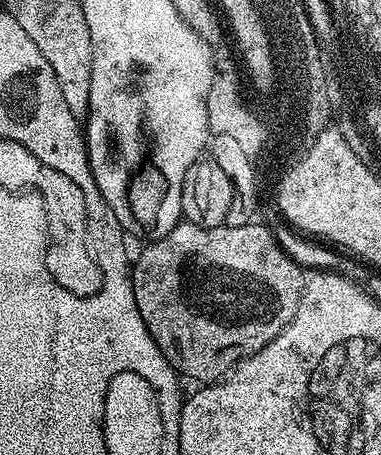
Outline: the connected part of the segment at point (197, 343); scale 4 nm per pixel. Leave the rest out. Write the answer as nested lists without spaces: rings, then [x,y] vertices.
[[[182,222],[175,225],[166,236],[150,239],[146,244],[149,245],[138,256],[136,253],[135,263],[132,265],[135,305],[138,306],[139,314],[146,323],[151,338],[159,346],[159,350],[167,358],[167,362],[171,362],[173,369],[182,377],[190,376],[193,380],[201,380],[197,382],[216,382],[222,379],[248,356],[254,356],[256,352],[263,350],[263,346],[267,346],[267,342],[274,340],[291,323],[295,318],[295,310],[299,310],[301,290],[305,287],[306,282],[303,269],[280,248],[272,236],[271,230],[266,228],[264,223],[250,222],[243,226],[231,226],[224,223],[220,228],[204,228]]]

